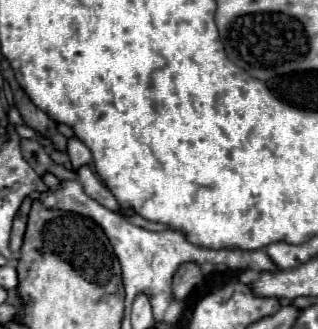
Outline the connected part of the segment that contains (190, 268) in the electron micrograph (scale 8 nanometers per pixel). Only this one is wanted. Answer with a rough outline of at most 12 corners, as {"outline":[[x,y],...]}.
{"outline":[[184,262],[172,278],[174,298],[186,298],[202,282],[202,268]]}

